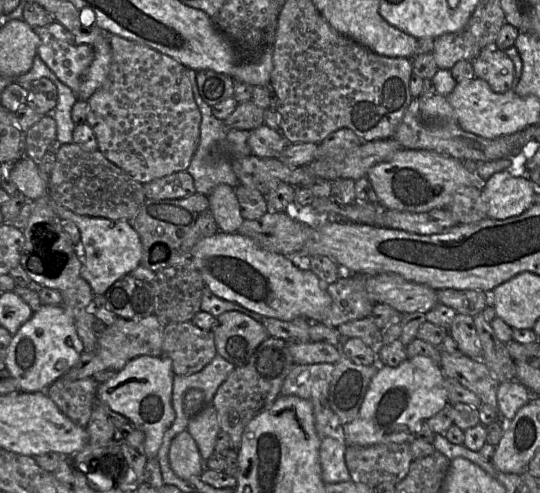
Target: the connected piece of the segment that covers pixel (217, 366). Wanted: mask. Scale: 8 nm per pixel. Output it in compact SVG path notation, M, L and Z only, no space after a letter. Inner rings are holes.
M217 354L201 371L186 376L186 387L189 390L200 389L204 394L205 406L211 405L217 389L235 367L232 363Z

